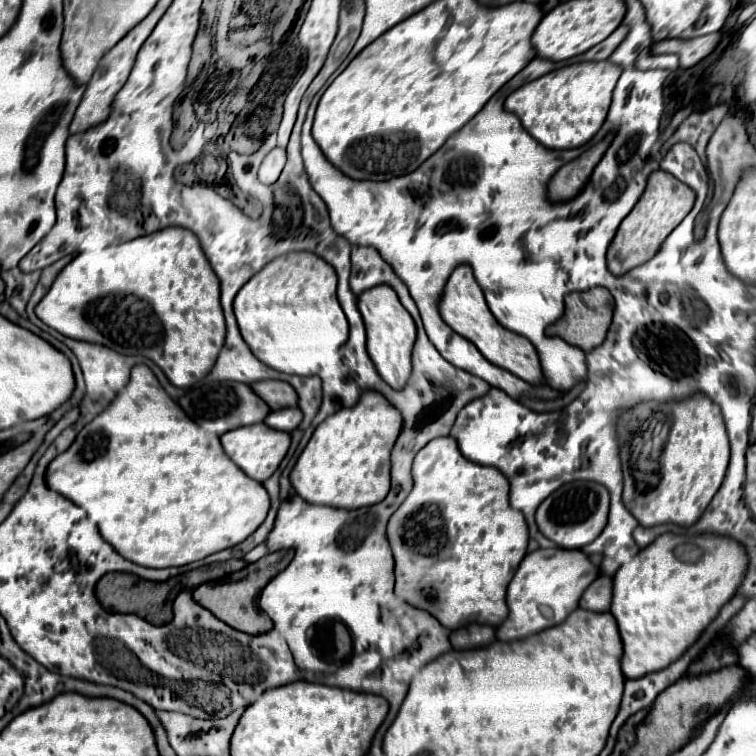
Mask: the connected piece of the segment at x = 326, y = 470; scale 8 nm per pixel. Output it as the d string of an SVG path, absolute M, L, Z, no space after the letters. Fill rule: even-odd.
M362 393L354 407L342 409L318 425L290 473L292 487L312 505L346 511L376 505L390 491L390 451L400 429L400 413L380 393Z

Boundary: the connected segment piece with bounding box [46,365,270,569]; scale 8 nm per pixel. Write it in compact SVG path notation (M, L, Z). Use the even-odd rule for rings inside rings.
M136 365L132 369L132 375L130 375L130 381L128 385L116 395L116 399L110 403L110 407L106 411L102 411L96 419L92 419L90 423L86 423L82 427L82 431L78 433L78 437L74 439L74 443L64 451L60 453L50 465L48 465L48 471L46 471L46 485L52 489L52 491L58 491L60 495L64 495L66 499L70 499L72 503L76 503L78 507L82 507L86 513L88 513L88 519L94 521L100 529L100 535L124 557L124 559L130 559L132 563L136 565L142 565L142 567L150 567L150 569L166 569L166 567L182 567L182 565L188 565L188 563L194 563L194 561L200 561L212 553L218 553L222 549L228 549L232 545L238 545L242 543L248 535L252 535L258 525L266 519L266 513L270 509L270 499L268 499L268 493L266 489L250 479L248 475L244 475L242 469L238 469L230 457L224 453L222 445L218 439L206 435L198 425L192 423L192 419L186 417L186 413L168 397L168 393L160 387L158 379L154 377L154 373L146 367L146 365Z

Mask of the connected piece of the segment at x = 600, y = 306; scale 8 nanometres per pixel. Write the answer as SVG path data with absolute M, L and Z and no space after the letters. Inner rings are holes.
M590 289L586 293L570 293L566 297L566 311L564 311L562 319L558 319L558 323L550 325L546 329L546 335L560 337L560 339L564 339L570 345L580 347L584 353L590 353L598 345L602 345L610 323L612 323L610 293L602 291L602 289Z

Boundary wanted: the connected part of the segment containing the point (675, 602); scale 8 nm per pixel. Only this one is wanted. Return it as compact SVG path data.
M664 533L654 543L644 547L630 563L624 563L612 577L614 587L610 605L610 613L618 623L618 631L624 645L620 661L624 677L638 679L674 663L674 659L678 659L700 637L708 623L718 615L720 607L732 599L744 577L742 573L746 571L746 565L746 551L738 543L711 533L696 537Z

